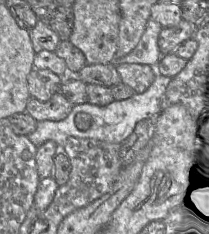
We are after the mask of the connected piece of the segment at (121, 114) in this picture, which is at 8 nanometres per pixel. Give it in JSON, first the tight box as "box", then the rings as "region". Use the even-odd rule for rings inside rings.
{"box":[28,74,172,148],"region":[[[157,74],[152,85],[143,93],[136,93],[125,100],[114,100],[106,106],[90,102],[74,105],[71,113],[61,121],[39,121],[28,139],[39,147],[47,141],[54,141],[60,148],[69,138],[96,139],[108,143],[122,144],[134,131],[136,124],[146,118],[156,118],[165,105],[165,92],[172,78]]]}

